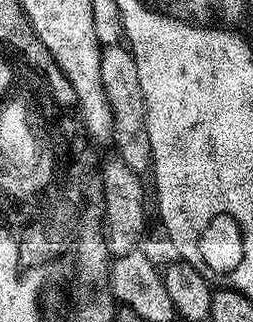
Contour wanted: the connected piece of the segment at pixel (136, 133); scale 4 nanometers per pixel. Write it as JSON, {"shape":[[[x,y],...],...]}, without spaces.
{"shape":[[[126,46],[103,47],[101,53],[101,81],[105,85],[105,95],[113,109],[113,147],[119,150],[118,162],[129,165],[129,169],[140,173],[150,172],[151,146],[147,128],[145,97],[141,93],[141,81],[137,78],[137,61]]]}

